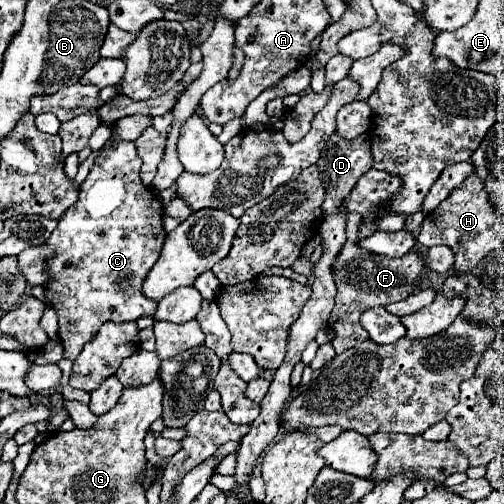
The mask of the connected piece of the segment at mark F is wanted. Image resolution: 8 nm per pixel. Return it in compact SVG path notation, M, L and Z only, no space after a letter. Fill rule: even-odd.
M347 214L347 226L345 226L347 242L333 264L333 280L337 284L337 294L335 294L335 308L331 312L329 326L335 332L335 340L331 344L337 354L343 354L345 350L351 350L353 346L369 338L367 330L359 322L365 310L375 308L375 306L387 306L395 300L415 294L417 290L421 290L421 284L425 282L427 270L429 270L423 256L417 252L407 252L401 258L389 258L389 256L367 252L365 248L357 246L359 222L361 222L360 214Z

